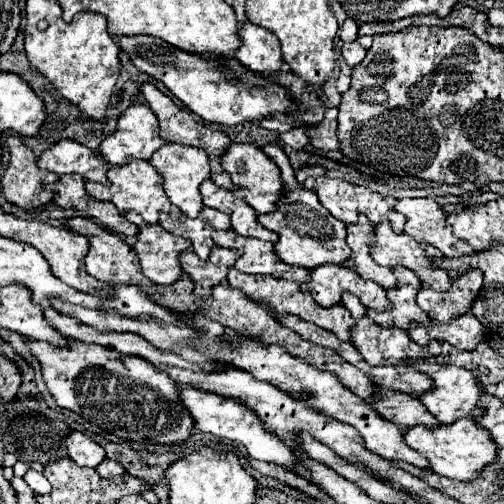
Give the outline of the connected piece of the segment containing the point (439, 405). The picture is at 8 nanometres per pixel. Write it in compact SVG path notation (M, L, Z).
M408 360L408 366L410 368L416 368L418 372L424 372L426 376L432 378L434 386L426 392L422 392L418 396L418 400L428 408L430 414L434 414L440 422L450 422L450 420L458 420L458 418L472 418L472 416L478 416L478 408L476 408L476 402L478 402L478 396L482 392L482 388L478 386L474 374L470 370L464 370L464 368L458 368L458 366L440 366L440 364L432 364L428 360Z

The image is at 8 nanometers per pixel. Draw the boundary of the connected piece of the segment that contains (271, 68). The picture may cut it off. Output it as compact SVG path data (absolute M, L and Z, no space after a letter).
M246 22L240 28L238 36L242 44L234 52L234 56L242 64L246 64L246 68L250 68L252 72L270 72L270 74L280 70L282 52L280 52L278 38L270 30Z

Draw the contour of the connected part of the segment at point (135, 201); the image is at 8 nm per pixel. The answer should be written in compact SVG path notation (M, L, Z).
M130 158L126 164L122 166L112 166L108 170L108 180L110 184L104 186L104 184L96 184L96 182L86 182L86 192L96 198L96 200L110 200L114 202L114 206L122 212L128 212L128 210L136 210L144 222L148 224L156 224L158 222L158 212L167 212L167 210L176 210L170 200L166 198L166 192L160 184L160 176L158 172L154 172L154 168L146 162L146 160L136 160L136 158Z

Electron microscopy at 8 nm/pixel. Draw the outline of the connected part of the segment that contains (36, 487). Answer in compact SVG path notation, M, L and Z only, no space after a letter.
M28 470L24 474L24 480L30 484L30 488L36 492L36 494L50 494L50 482L36 470Z

